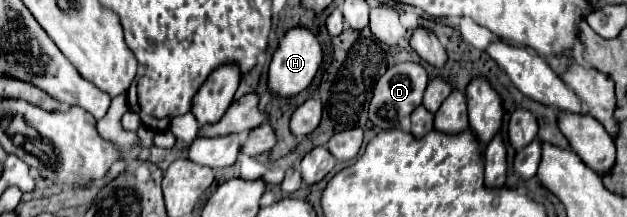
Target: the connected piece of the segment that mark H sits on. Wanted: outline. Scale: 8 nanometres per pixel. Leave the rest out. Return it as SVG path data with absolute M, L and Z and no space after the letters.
M294 28L294 30L286 32L286 36L280 40L280 44L272 56L270 68L268 68L268 90L280 98L296 96L298 92L302 92L304 88L310 86L312 78L316 76L316 72L320 68L320 62L322 62L322 48L310 30Z

